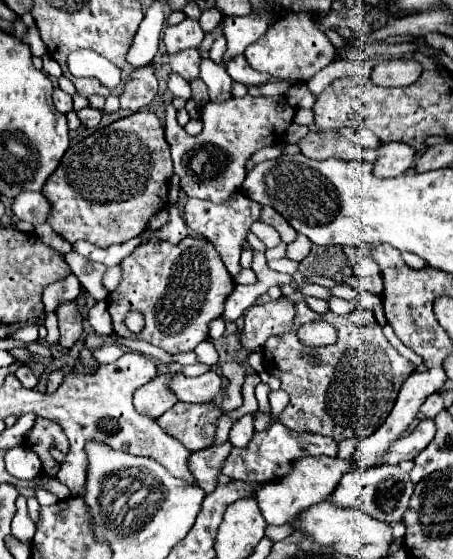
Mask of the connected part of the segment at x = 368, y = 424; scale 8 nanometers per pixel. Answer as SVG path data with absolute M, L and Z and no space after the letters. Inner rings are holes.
M295 302L295 322L293 328L287 334L271 336L265 346L263 346L263 364L269 374L275 378L283 380L283 390L289 394L289 404L277 418L283 422L287 428L295 432L315 432L323 436L335 438L335 442L341 442L345 438L367 438L371 436L387 418L391 412L391 406L395 404L395 398L399 394L401 384L415 372L415 364L405 360L383 336L381 326L377 324L373 312L359 308L355 312L337 316L333 312L327 314L317 314L307 308L305 302ZM315 320L325 320L333 324L339 330L339 338L333 346L323 346L323 348L307 348L295 338L295 330L305 324L305 322L315 322Z

